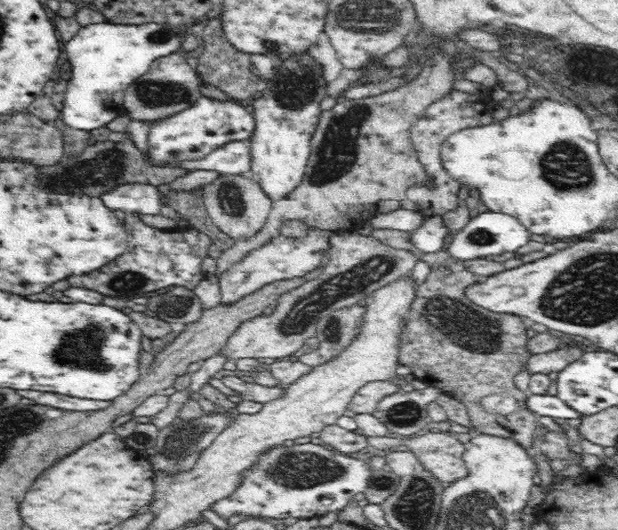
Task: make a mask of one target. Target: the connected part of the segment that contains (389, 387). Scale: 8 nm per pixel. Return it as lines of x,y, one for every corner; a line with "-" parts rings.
392,380
369,381
369,383
366,383
357,390
357,393
349,402
348,409
355,412
355,414
373,414
383,397
401,391
401,388

